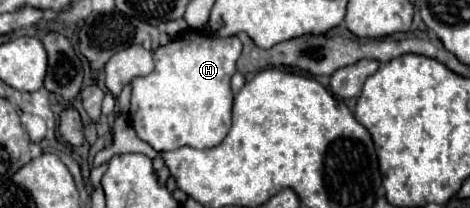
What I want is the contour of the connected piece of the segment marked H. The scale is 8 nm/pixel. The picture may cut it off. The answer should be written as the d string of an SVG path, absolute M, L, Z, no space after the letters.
M188 30L178 38L170 40L166 46L154 50L154 70L148 76L138 76L130 82L132 86L132 102L130 102L130 124L136 130L138 138L148 142L154 150L178 150L182 146L190 148L212 148L218 146L230 130L232 118L232 102L234 94L230 88L230 80L236 72L236 60L242 52L242 44L238 36L218 38L208 32Z

